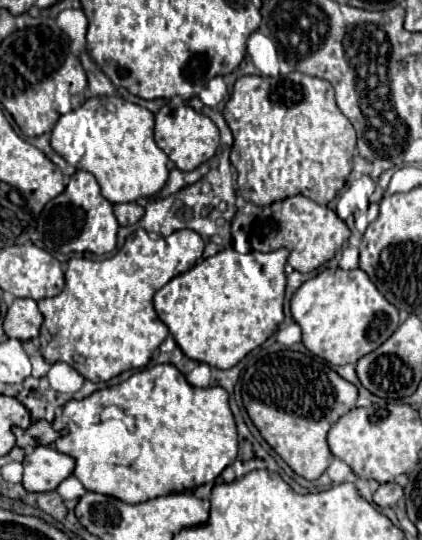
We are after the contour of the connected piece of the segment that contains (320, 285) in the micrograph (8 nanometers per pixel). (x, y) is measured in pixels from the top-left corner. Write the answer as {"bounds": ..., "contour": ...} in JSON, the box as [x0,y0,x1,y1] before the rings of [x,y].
{"bounds":[291,270,399,364],"contour":[[[321,270],[291,298],[293,320],[301,326],[303,344],[315,356],[331,364],[355,364],[361,356],[379,348],[399,326],[399,312],[371,284],[363,270]]]}

